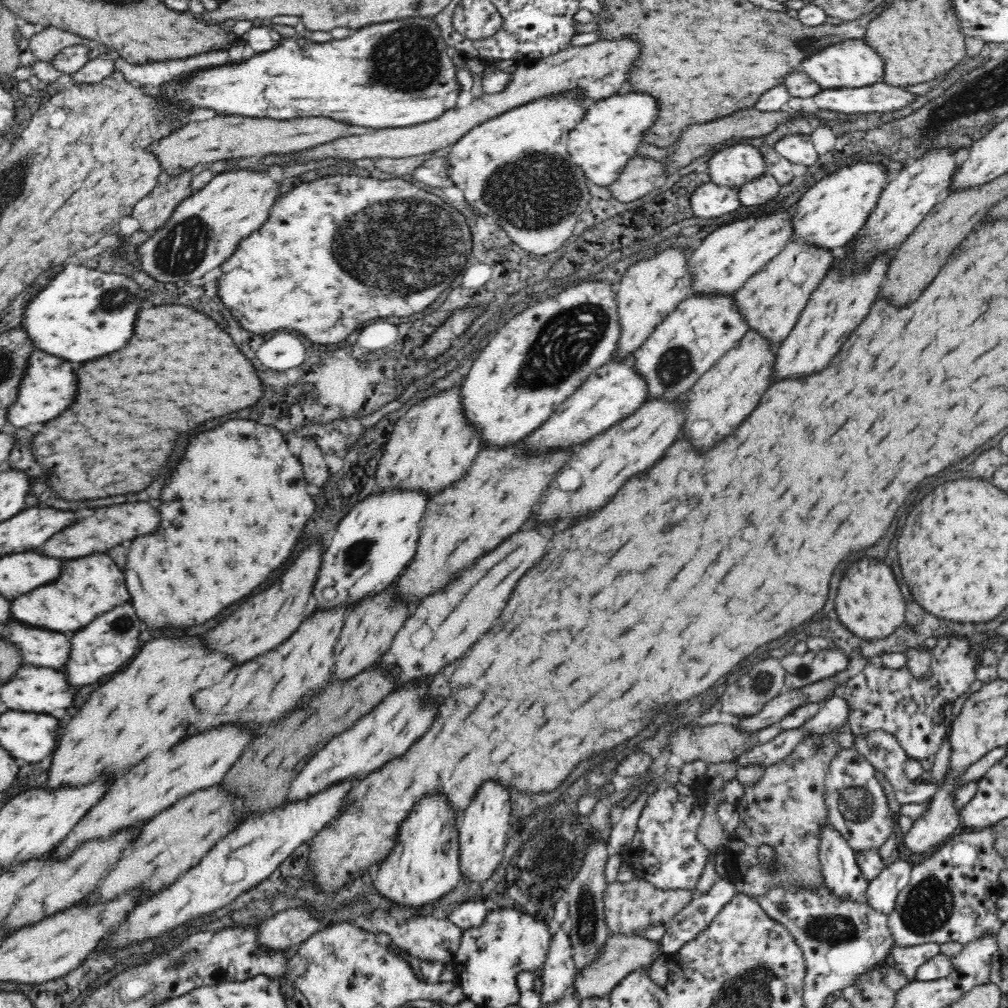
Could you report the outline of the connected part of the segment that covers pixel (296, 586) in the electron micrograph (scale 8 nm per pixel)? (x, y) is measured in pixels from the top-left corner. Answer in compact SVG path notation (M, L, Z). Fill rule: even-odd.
M310 544L306 550L302 550L294 558L292 566L268 590L246 600L236 612L232 612L220 626L216 626L210 632L208 646L212 650L232 656L240 664L252 660L256 654L268 652L270 648L282 644L292 632L296 632L296 628L302 622L302 616L306 612L306 602L312 598L312 590L318 579L324 554L323 544Z

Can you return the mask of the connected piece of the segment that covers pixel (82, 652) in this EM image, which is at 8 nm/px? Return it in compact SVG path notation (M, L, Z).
M122 604L120 608L114 608L112 612L98 616L86 628L74 632L74 636L70 638L72 642L70 658L64 668L68 684L72 688L80 688L100 680L106 674L120 670L138 648L138 636L140 636L140 618L136 616L130 604Z

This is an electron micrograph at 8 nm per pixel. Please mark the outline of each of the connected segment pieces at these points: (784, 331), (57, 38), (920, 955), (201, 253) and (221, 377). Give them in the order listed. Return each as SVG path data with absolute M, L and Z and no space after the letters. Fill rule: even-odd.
M790 240L762 270L752 275L742 288L733 294L734 305L746 319L748 327L770 341L774 350L796 326L798 318L810 296L827 275L834 262L835 251L814 247L802 241Z
M46 27L25 44L38 60L43 61L51 61L63 48L75 45L85 46L80 35L54 27Z
M935 942L904 948L894 946L890 952L889 960L892 960L892 965L898 971L902 971L912 982L916 980L918 967L922 966L929 958L940 953L940 945Z
M230 169L227 173L223 171L216 176L214 175L205 187L196 193L191 193L191 196L178 203L172 216L166 224L162 225L162 228L151 233L145 241L139 242L133 247L139 267L147 272L148 276L162 284L168 284L168 282L174 284L180 280L189 283L192 280L202 278L206 272L210 272L226 262L228 256L234 254L238 242L244 240L246 236L250 236L268 220L268 212L276 202L279 186L270 177L269 171Z
M186 306L140 308L130 342L118 352L80 364L76 378L78 396L72 408L48 420L32 442L34 458L44 458L40 464L50 470L52 492L64 500L90 500L144 490L166 466L182 434L192 434L204 420L252 406L264 392L254 366L234 346L232 338L206 314Z

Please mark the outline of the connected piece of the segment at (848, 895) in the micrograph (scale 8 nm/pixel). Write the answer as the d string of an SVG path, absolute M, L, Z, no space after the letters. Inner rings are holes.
M831 824L822 826L819 863L824 886L846 900L864 900L869 881L863 876L855 852Z

